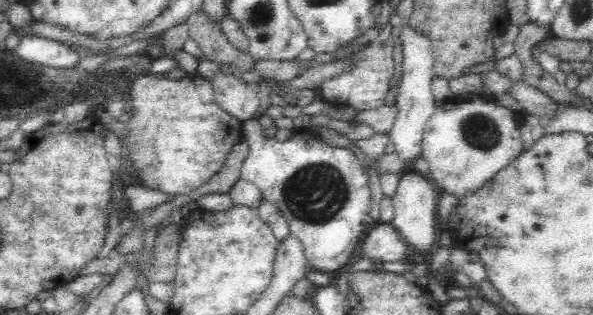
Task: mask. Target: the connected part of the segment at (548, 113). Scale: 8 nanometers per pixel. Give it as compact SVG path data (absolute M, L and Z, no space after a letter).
M521 79L513 81L510 84L510 89L504 91L504 95L510 95L512 99L522 104L528 115L541 115L544 118L552 119L561 109L559 103L552 102L542 91L528 85Z

